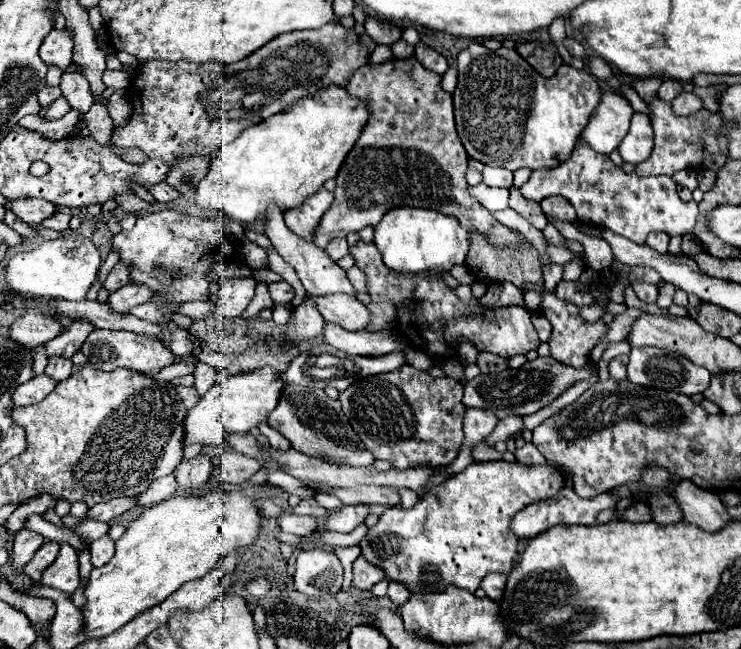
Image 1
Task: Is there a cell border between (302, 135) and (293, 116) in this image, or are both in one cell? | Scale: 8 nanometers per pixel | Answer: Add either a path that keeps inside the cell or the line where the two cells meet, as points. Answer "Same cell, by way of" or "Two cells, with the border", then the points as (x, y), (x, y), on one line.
Same cell, by way of (307, 135)

